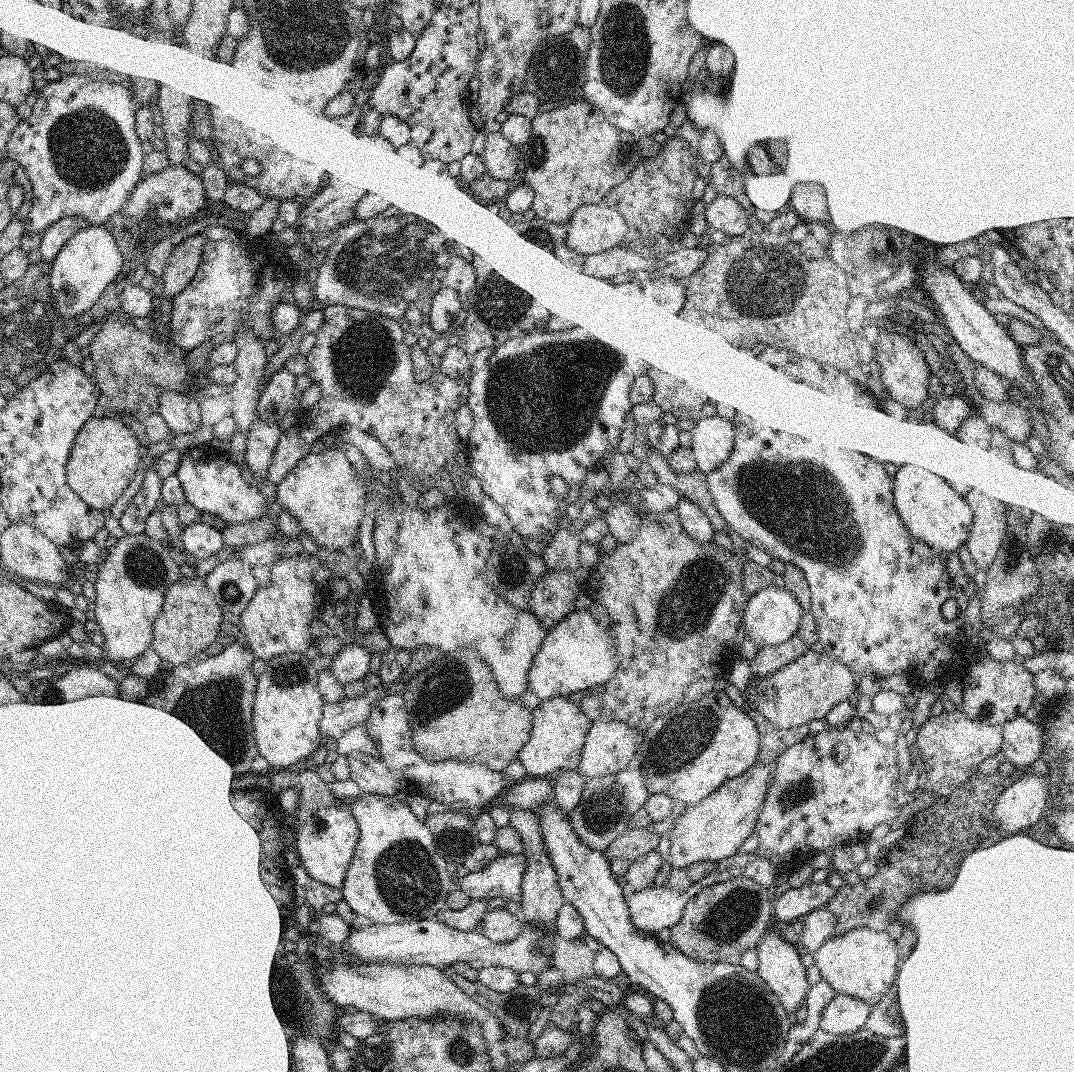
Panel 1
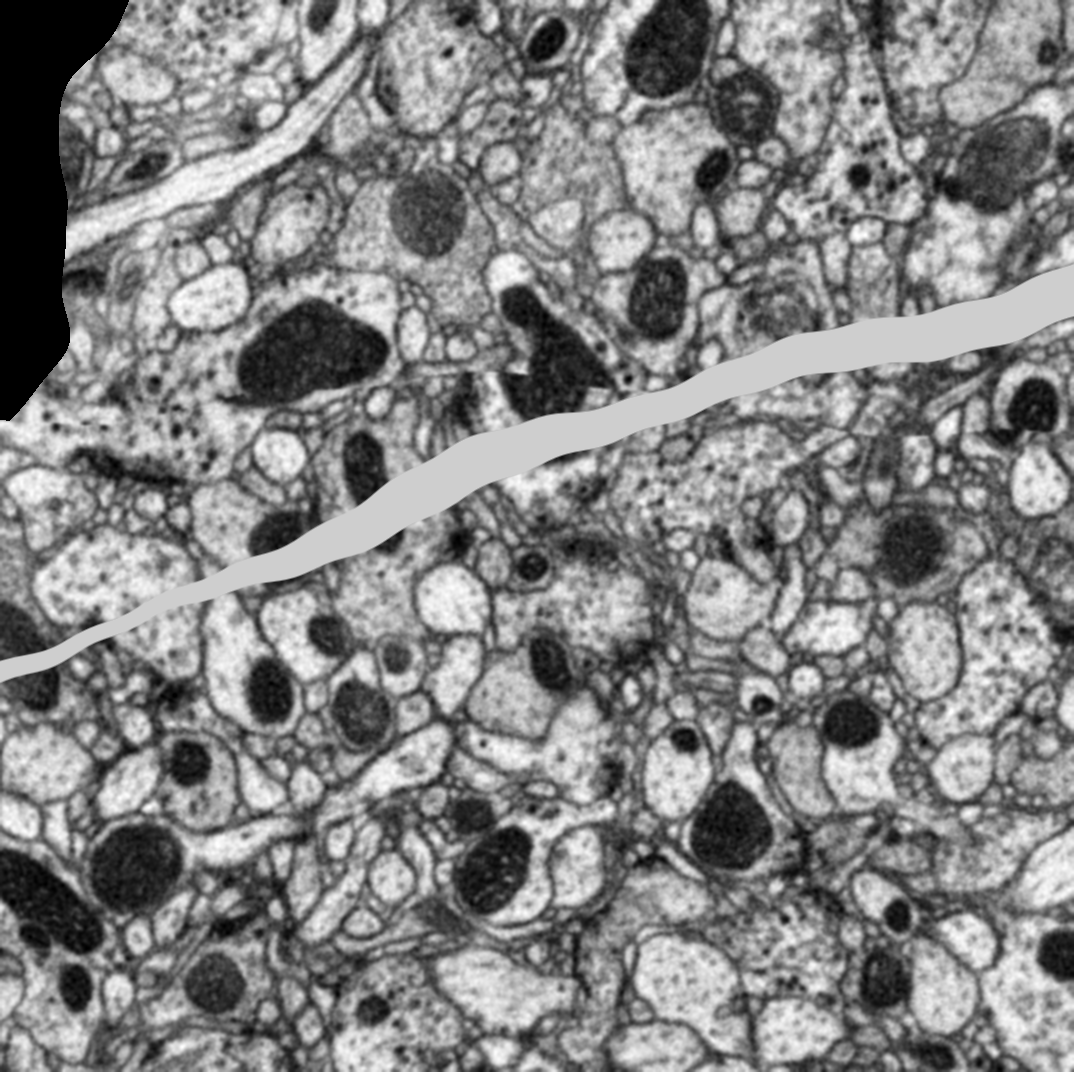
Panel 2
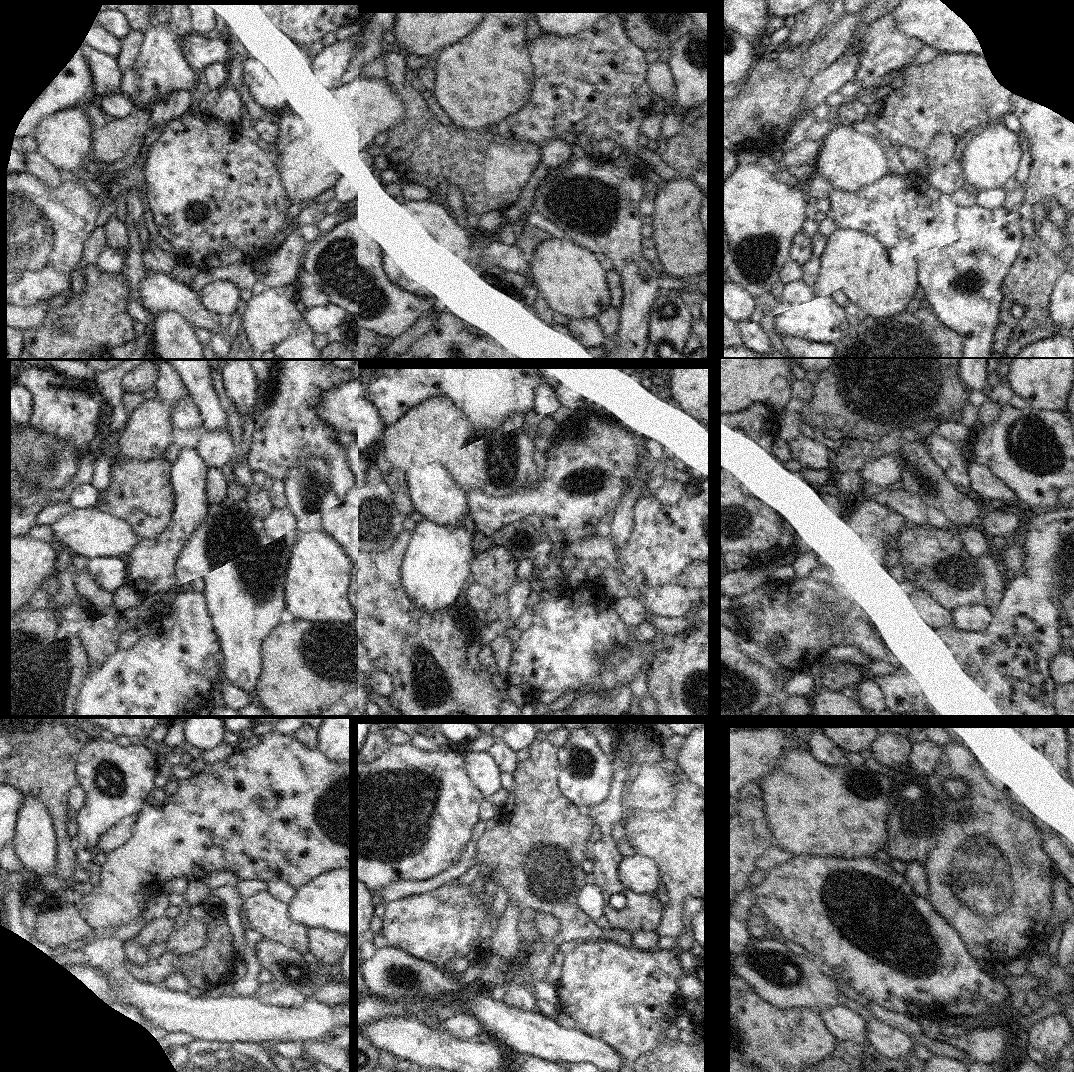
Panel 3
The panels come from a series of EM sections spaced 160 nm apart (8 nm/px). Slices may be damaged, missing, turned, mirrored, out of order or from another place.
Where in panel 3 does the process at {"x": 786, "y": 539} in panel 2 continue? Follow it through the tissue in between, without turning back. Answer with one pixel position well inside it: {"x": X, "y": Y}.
{"x": 810, "y": 453}

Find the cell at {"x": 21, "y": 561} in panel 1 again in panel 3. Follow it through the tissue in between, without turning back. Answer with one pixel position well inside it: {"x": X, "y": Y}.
{"x": 854, "y": 162}

